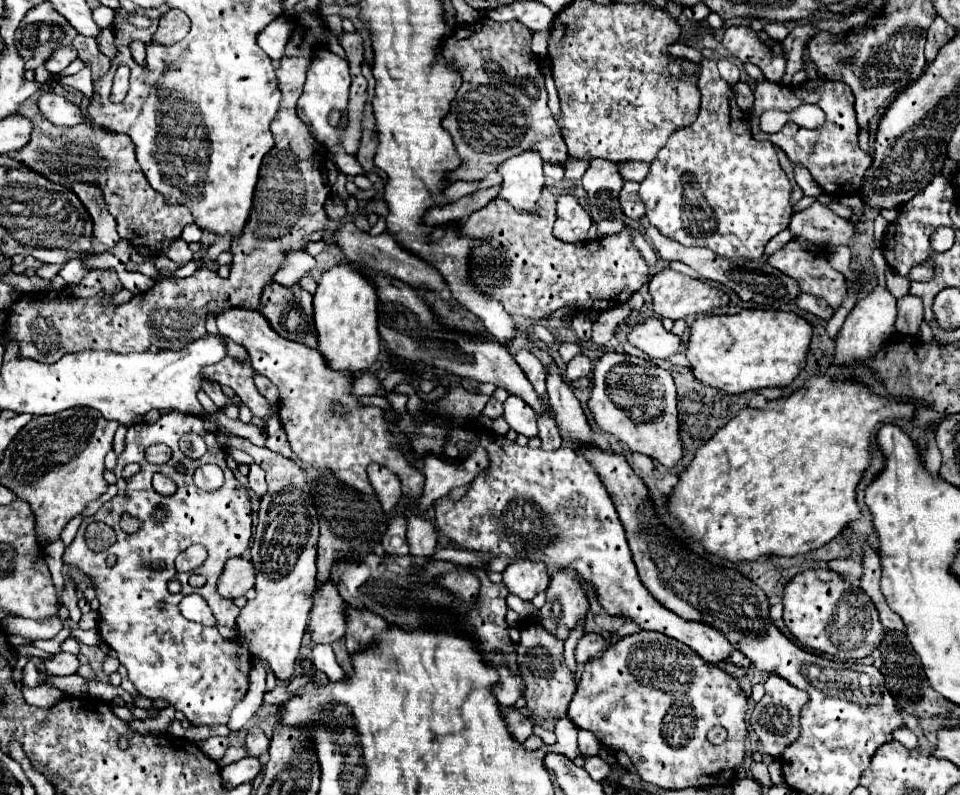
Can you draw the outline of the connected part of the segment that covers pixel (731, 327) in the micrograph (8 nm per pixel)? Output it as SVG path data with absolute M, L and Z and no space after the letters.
M746 309L730 317L698 315L690 327L686 357L696 381L740 395L744 391L790 385L806 365L810 337L810 323L786 311Z

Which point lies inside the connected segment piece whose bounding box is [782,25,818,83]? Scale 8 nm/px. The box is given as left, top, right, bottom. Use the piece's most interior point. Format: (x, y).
(794, 44)

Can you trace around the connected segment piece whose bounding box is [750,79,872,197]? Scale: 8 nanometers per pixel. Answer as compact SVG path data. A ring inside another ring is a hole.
M806 79L800 85L784 85L784 83L770 83L770 81L756 81L754 89L754 105L750 115L752 125L752 137L754 139L768 139L770 143L778 145L786 157L792 161L792 165L802 165L810 171L812 179L822 187L824 193L830 195L854 195L862 187L864 171L872 163L872 155L864 153L858 147L858 123L854 113L854 95L850 93L850 87L846 87L842 81L830 81L830 79ZM802 103L818 105L826 113L826 123L818 129L804 129L796 125L794 121L788 121L782 131L774 135L762 135L758 127L758 119L768 109L782 109L782 111L794 111Z

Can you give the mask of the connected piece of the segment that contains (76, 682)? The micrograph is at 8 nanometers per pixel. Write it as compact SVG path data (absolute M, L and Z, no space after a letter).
M78 673L68 675L68 677L52 677L50 675L48 679L64 695L76 695L76 697L80 697L80 695L86 695L88 693L88 681L82 675L78 675Z

